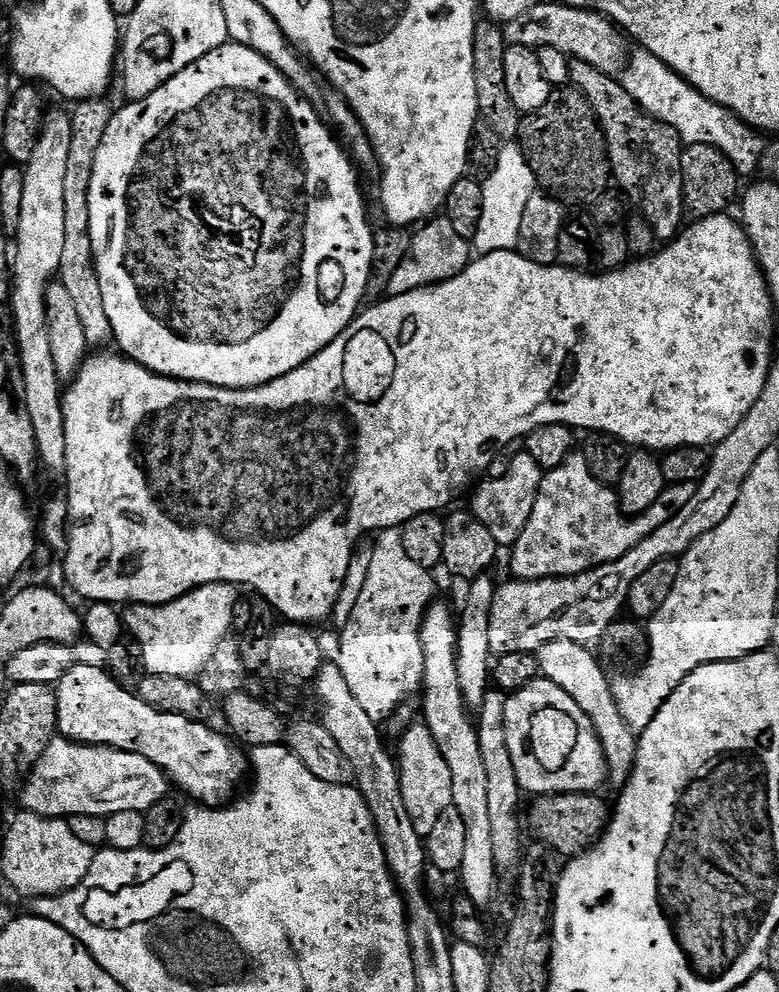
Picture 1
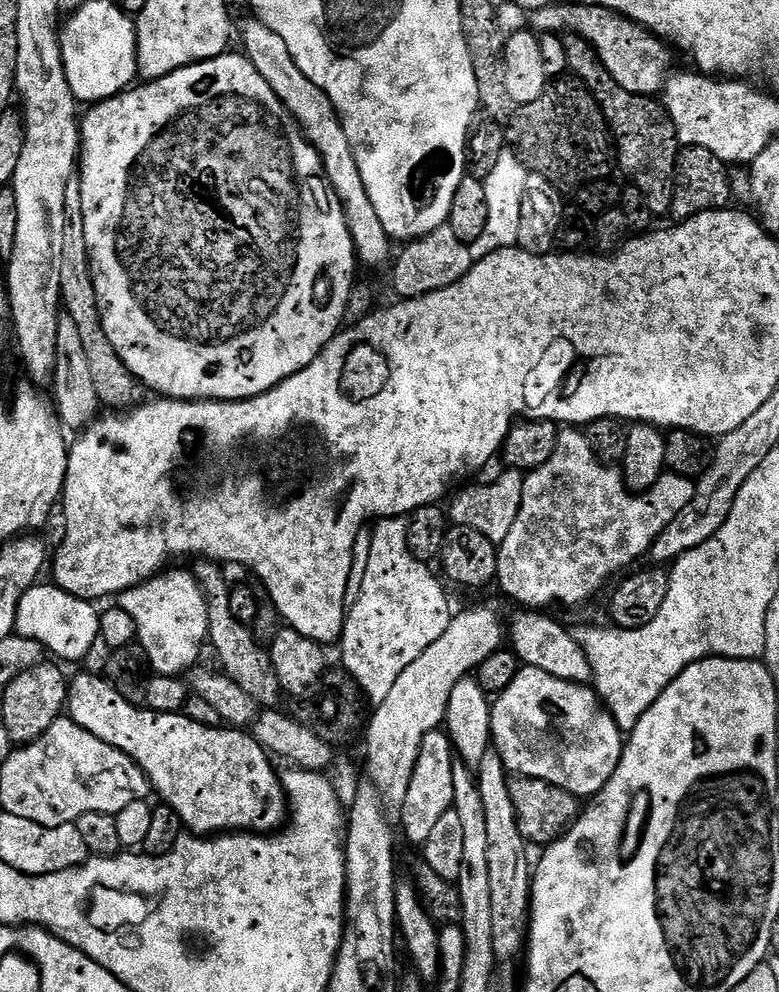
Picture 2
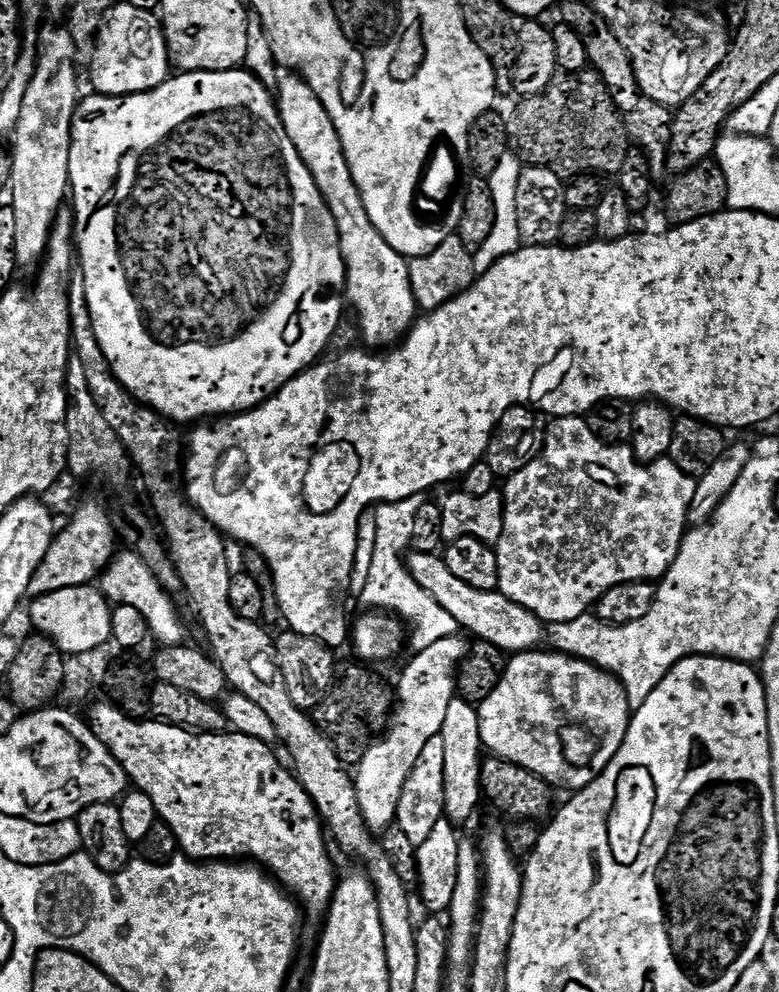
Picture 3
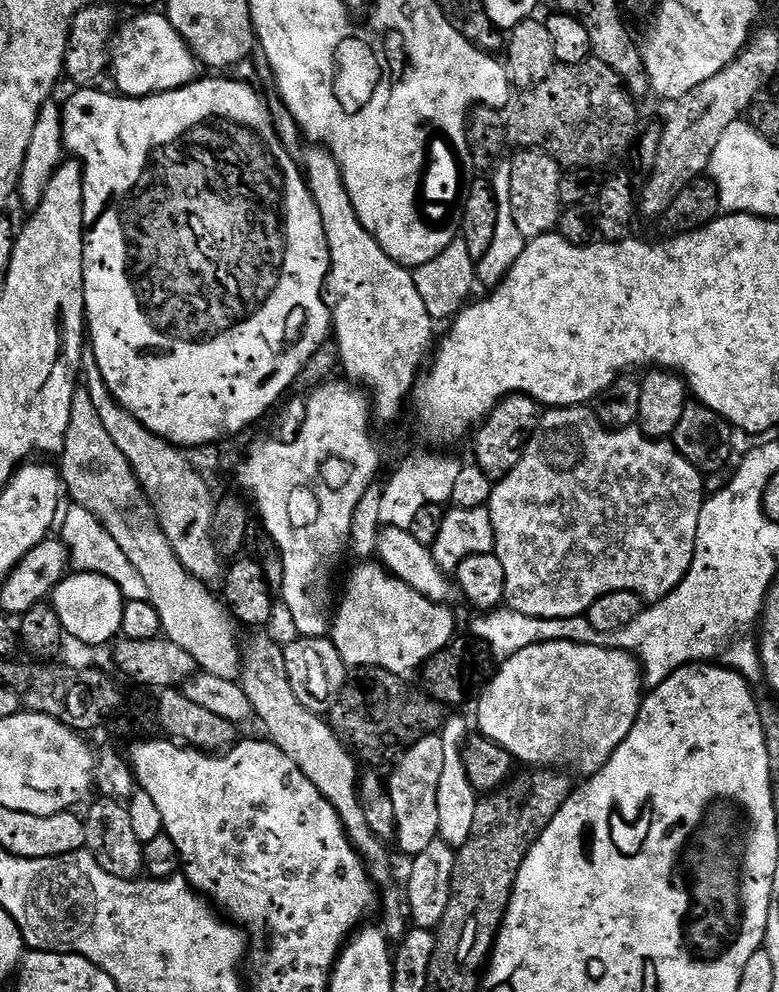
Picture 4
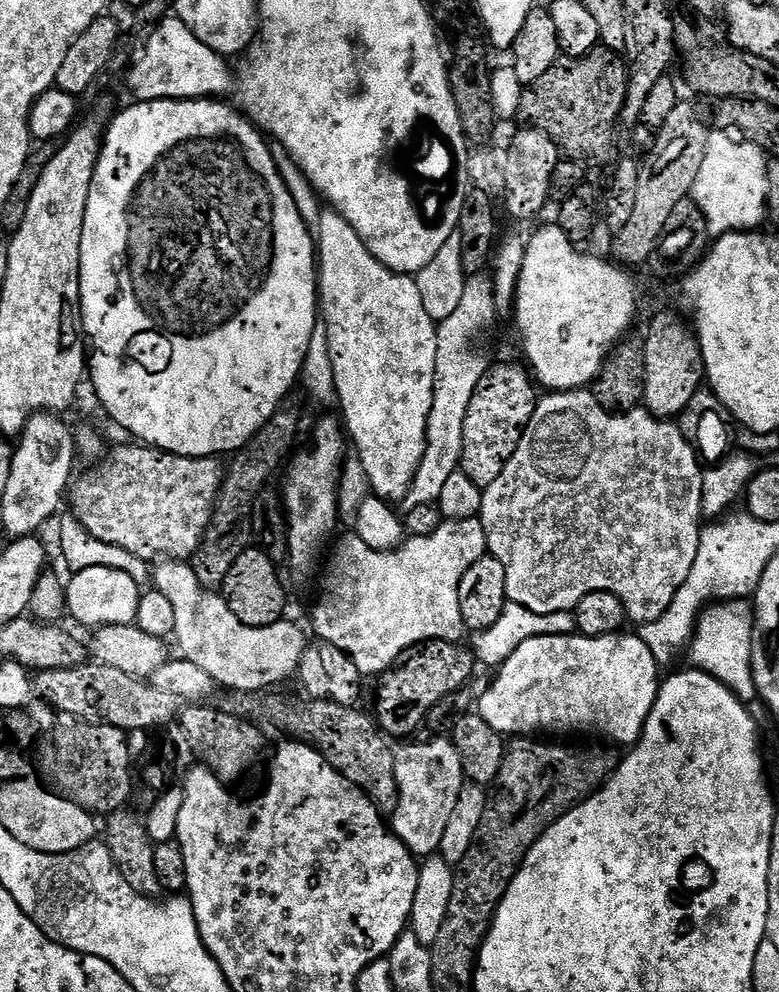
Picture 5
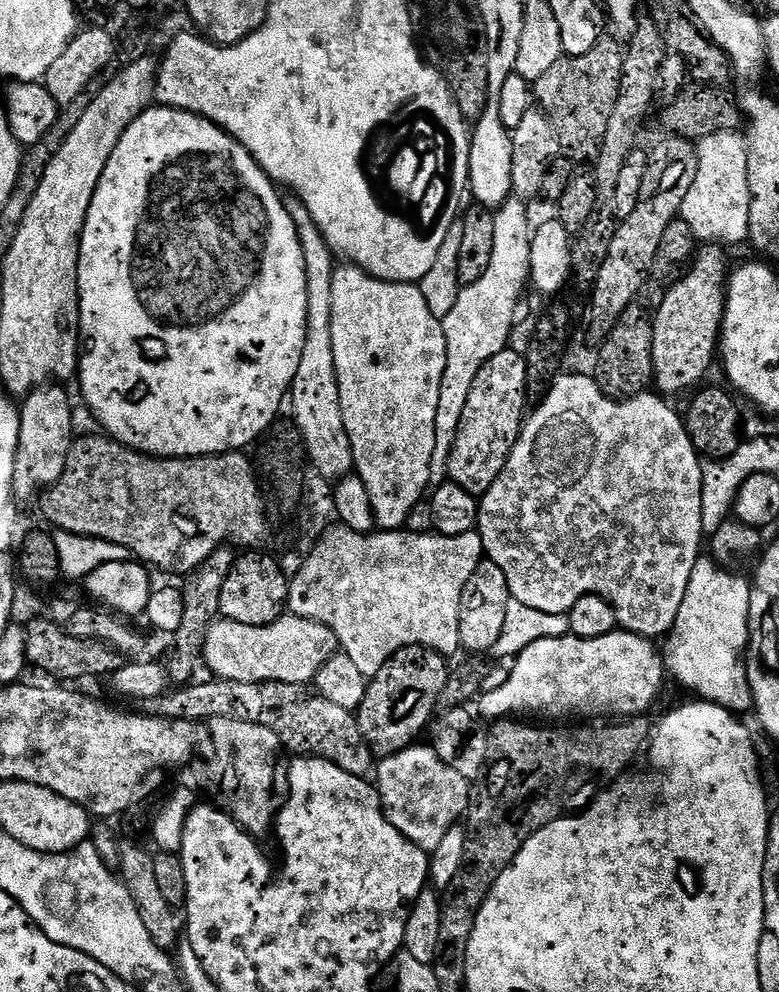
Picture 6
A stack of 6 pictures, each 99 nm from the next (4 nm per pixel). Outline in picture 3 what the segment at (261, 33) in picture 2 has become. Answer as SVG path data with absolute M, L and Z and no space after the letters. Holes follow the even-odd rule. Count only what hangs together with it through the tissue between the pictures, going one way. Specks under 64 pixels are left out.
M280 70L277 71L274 99L276 109L280 111L282 126L286 126L286 134L290 134L290 142L294 142L302 162L306 162L306 170L310 170L322 198L330 206L330 214L334 214L334 226L338 226L346 273L343 287L348 288L348 300L352 303L351 311L359 325L363 343L372 350L391 349L407 336L418 319L416 299L410 286L408 260L398 254L398 250L394 250L394 246L390 246L390 242L386 242L378 230L374 230L374 222L370 222L370 214L366 214L366 206L362 206L362 194L358 194L358 186L354 186L354 174L350 174L338 130L330 114L326 114L326 106L322 106L318 94L314 94L314 90L310 90L310 86L295 71Z

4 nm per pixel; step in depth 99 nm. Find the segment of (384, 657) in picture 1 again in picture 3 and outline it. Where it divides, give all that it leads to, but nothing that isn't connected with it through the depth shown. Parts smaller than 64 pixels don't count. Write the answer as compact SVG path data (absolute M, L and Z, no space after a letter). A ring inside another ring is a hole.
M411 496L393 504L375 505L378 531L374 537L374 554L370 561L370 574L366 578L366 590L358 598L359 603L365 604L365 609L383 610L403 621L410 629L410 648L412 644L413 653L426 650L426 646L434 646L434 642L442 642L442 638L450 638L461 631L460 623L450 618L450 614L446 614L446 610L442 610L442 606L438 606L438 602L434 602L434 598L430 598L430 594L426 594L426 590L422 590L418 582L414 582L406 563L406 553L414 534L414 516L425 502L424 496Z

